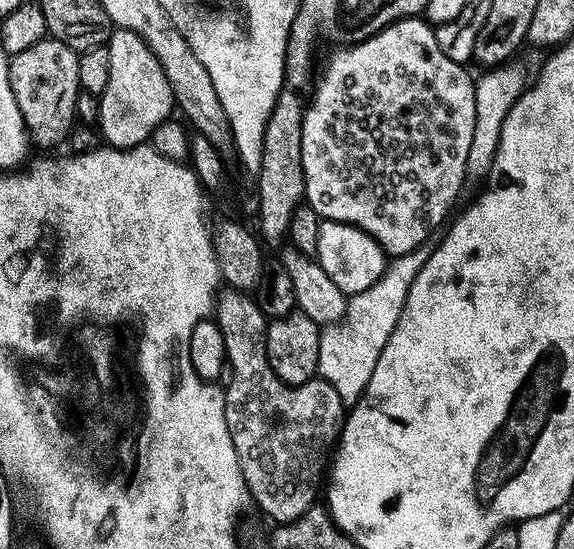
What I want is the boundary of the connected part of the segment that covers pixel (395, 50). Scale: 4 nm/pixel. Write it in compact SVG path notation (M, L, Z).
M422 16L406 17L400 21L395 21L389 27L385 27L377 35L373 35L369 39L359 41L356 45L348 45L346 47L339 47L334 50L336 53L332 55L327 61L327 66L323 69L323 74L314 82L315 94L311 97L311 102L306 102L303 110L303 122L301 123L301 163L305 171L305 201L313 207L313 211L317 211L320 219L325 221L339 221L343 225L356 225L361 231L365 231L370 235L381 248L388 258L400 257L409 251L413 251L417 247L428 244L431 232L442 223L443 220L448 220L447 212L455 205L455 200L458 199L459 193L464 192L463 180L465 179L465 159L469 159L469 143L473 143L473 123L477 119L477 103L475 102L475 81L466 72L468 71L464 66L453 63L453 59L445 59L445 55L441 51L441 47L437 47L437 39L435 38L434 28Z

